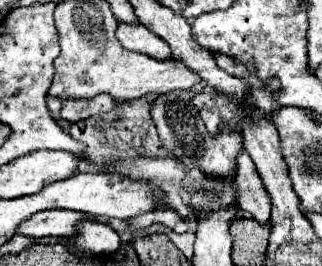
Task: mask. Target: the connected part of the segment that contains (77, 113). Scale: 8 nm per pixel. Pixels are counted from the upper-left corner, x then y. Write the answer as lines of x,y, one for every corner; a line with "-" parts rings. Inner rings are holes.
96,95
94,99
66,99
60,109
60,117
70,123
76,123
76,121
112,111
120,103
122,101
110,99
110,95

